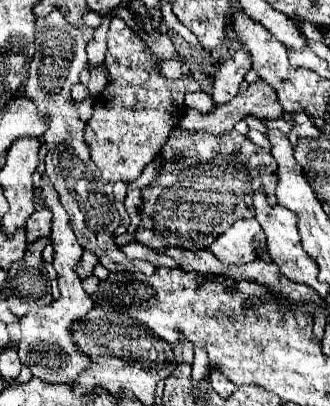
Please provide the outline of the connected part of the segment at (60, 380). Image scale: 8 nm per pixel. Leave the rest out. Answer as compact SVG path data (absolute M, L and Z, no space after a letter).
M41 182L43 186L43 196L47 206L53 212L53 224L51 224L51 238L55 246L55 260L53 266L59 274L59 284L61 284L61 296L55 300L51 306L41 308L41 310L31 310L21 318L21 340L17 346L19 360L24 365L29 366L33 376L49 382L49 384L71 384L79 374L83 374L91 366L91 358L81 352L81 348L73 340L73 324L87 312L93 310L93 300L89 294L83 290L79 276L75 274L75 264L79 262L83 248L77 242L75 234L71 232L67 212L59 202L59 196L55 188L47 182Z

